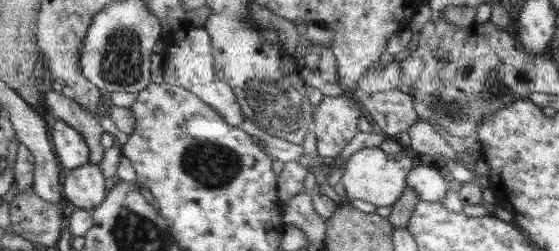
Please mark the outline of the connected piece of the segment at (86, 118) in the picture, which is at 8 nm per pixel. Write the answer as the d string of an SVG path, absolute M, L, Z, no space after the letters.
M45 87L43 98L45 107L51 109L54 116L82 132L87 144L90 145L90 162L100 164L106 151L106 148L101 146L101 136L105 130L95 113L81 106L75 99L66 98L50 88Z

